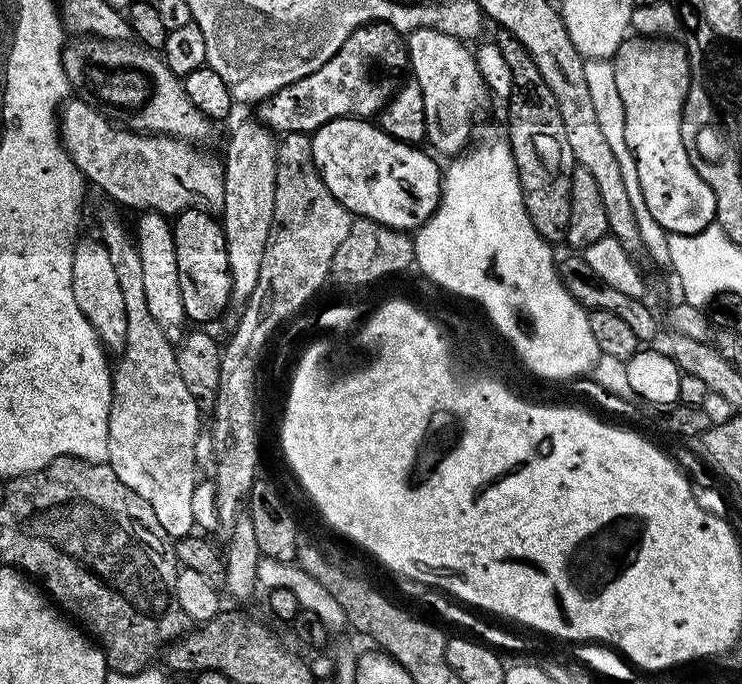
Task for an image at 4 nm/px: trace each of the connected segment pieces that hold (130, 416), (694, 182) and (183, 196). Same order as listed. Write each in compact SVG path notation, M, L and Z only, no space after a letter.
M100 208L96 216L100 219L99 239L104 241L110 254L110 262L114 262L114 271L118 273L118 283L122 286L122 298L126 302L126 342L119 349L120 361L115 361L112 368L112 405L110 406L110 422L108 423L108 459L106 463L154 510L158 517L158 526L166 530L170 538L193 535L194 522L194 490L198 483L196 477L196 459L198 453L196 443L202 439L200 432L200 416L202 410L186 390L179 374L176 351L173 341L154 322L150 310L146 306L146 289L142 283L142 262L136 249L133 237L124 229L117 209Z
M633 35L625 38L618 46L616 55L611 57L614 66L614 82L618 82L618 94L622 98L622 110L626 114L626 146L630 146L630 154L634 154L634 162L638 166L638 183L642 185L642 198L646 198L646 206L650 209L650 214L654 214L654 222L662 226L664 231L674 236L693 236L708 228L716 219L716 199L712 193L712 188L694 170L691 158L688 157L686 146L682 142L682 114L684 113L684 103L688 87L692 81L692 71L688 65L688 50L683 43L675 44L677 41L672 38L653 38L650 36Z
M72 98L63 105L62 139L89 185L97 184L110 199L117 200L112 201L117 205L158 212L169 218L187 208L223 213L224 166L217 157L215 160L199 152L195 143L174 136L145 134L117 126L100 113L103 111L99 107L84 100Z

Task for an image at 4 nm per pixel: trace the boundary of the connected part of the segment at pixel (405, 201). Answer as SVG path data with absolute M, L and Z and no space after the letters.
M364 118L331 120L311 133L311 137L312 157L322 182L326 182L326 190L330 190L353 217L382 222L382 226L412 234L436 213L440 205L442 168L423 152L423 147L404 144Z

